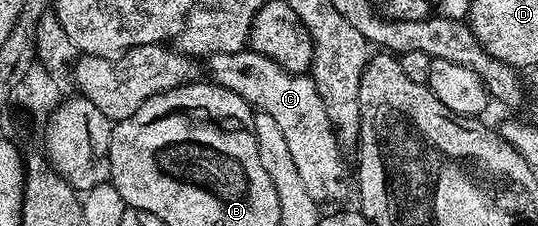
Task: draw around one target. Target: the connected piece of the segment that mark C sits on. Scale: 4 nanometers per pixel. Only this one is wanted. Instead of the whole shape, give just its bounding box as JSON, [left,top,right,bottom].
[205,51,352,205]

